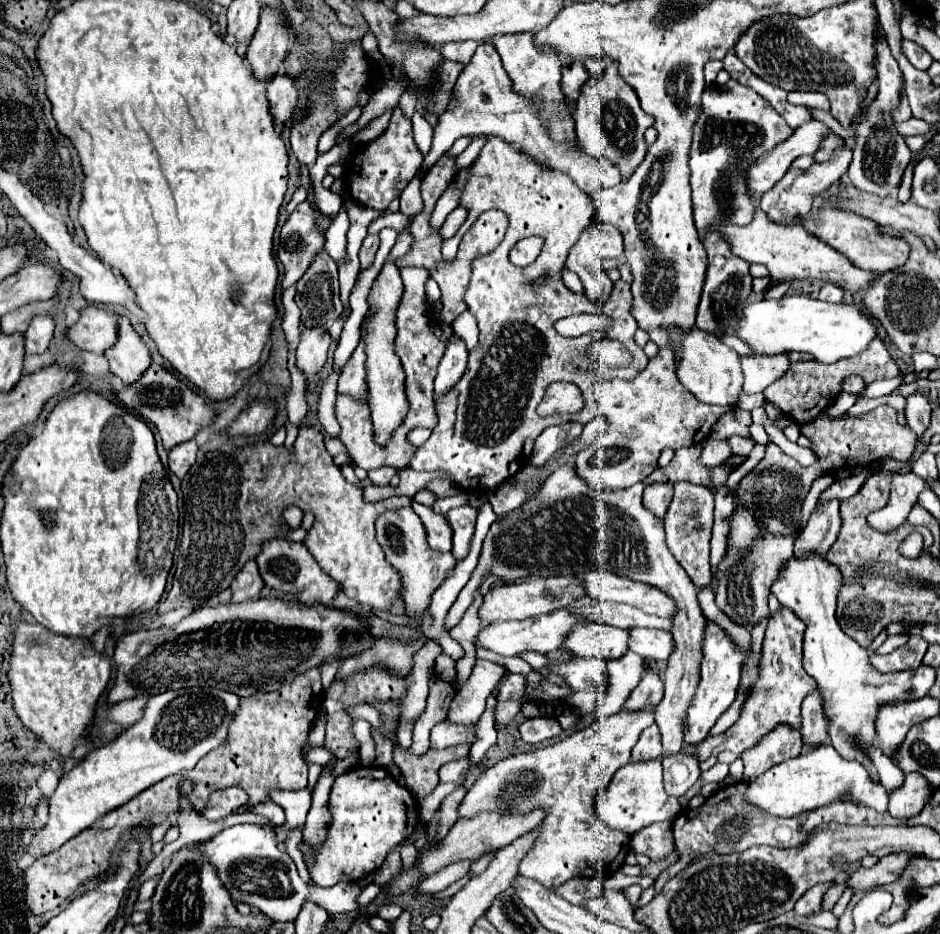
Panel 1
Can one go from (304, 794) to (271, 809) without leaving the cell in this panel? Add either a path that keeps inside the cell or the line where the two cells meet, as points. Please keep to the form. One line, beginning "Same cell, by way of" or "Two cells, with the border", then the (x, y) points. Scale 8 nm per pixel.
Two cells, with the border (270, 800), (272, 800), (273, 803), (280, 805), (285, 813), (285, 824), (281, 824), (280, 826), (273, 826)

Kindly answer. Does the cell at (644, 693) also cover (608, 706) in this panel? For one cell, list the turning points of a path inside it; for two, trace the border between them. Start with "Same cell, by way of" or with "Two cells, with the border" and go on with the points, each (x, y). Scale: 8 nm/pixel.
Two cells, with the border (622, 710), (632, 691), (634, 691), (635, 686), (639, 685), (643, 674), (646, 674), (650, 665)

